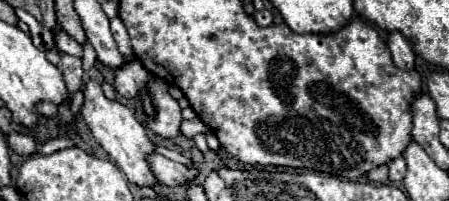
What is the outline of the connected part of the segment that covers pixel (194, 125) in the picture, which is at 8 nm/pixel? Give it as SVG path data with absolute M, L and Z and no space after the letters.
M200 118L184 120L184 122L182 122L182 134L184 134L186 138L194 138L194 136L196 136L196 134L200 134L200 132L208 132L206 124L204 124L204 122L200 122Z

